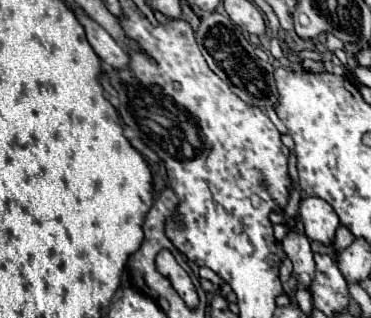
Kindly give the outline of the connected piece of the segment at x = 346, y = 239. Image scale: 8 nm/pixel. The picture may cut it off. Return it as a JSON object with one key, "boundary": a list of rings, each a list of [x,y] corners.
{"boundary":[[[341,225],[341,227],[337,229],[337,235],[335,235],[335,243],[333,243],[333,247],[335,247],[335,249],[345,249],[345,247],[349,247],[353,241],[355,241],[355,235],[353,235],[347,227]]]}

